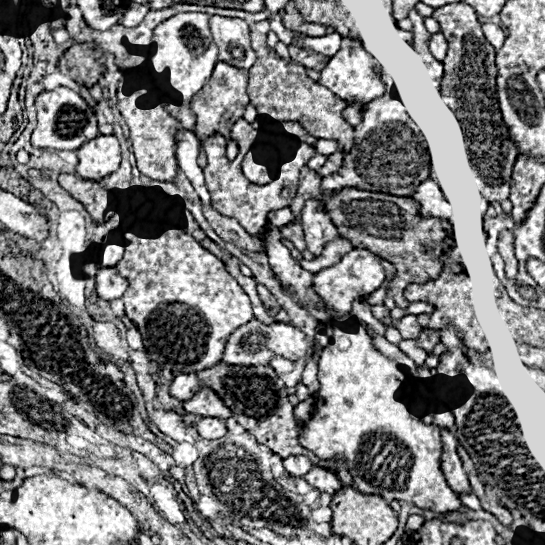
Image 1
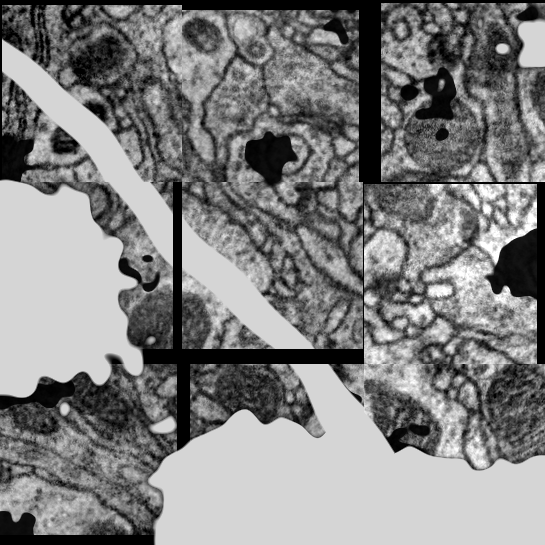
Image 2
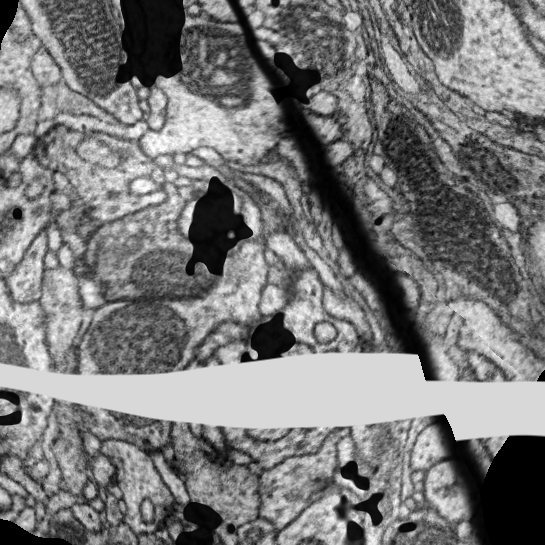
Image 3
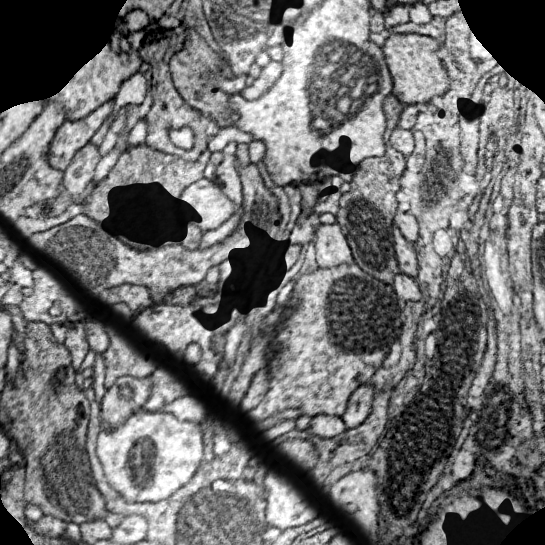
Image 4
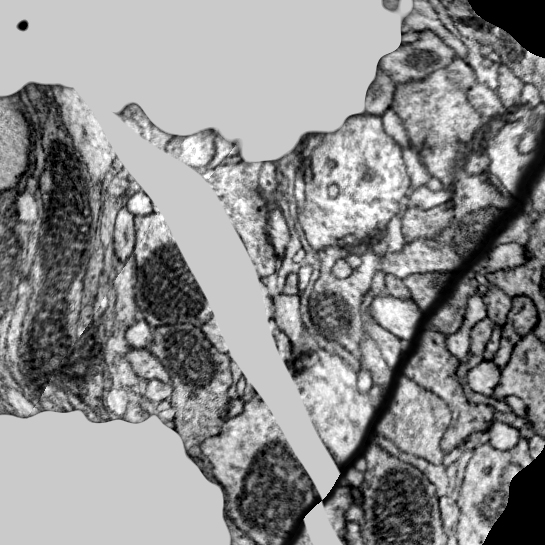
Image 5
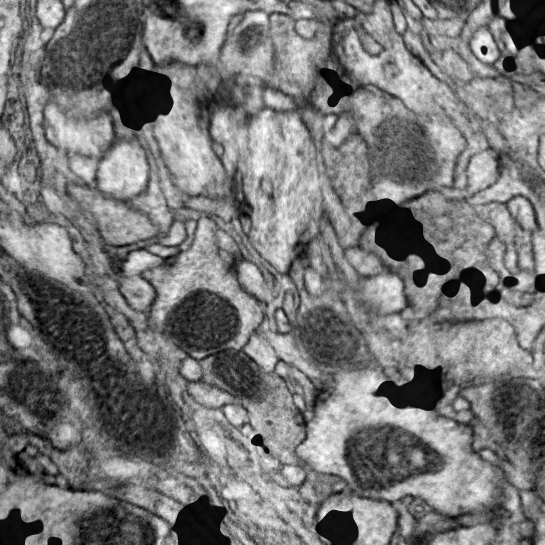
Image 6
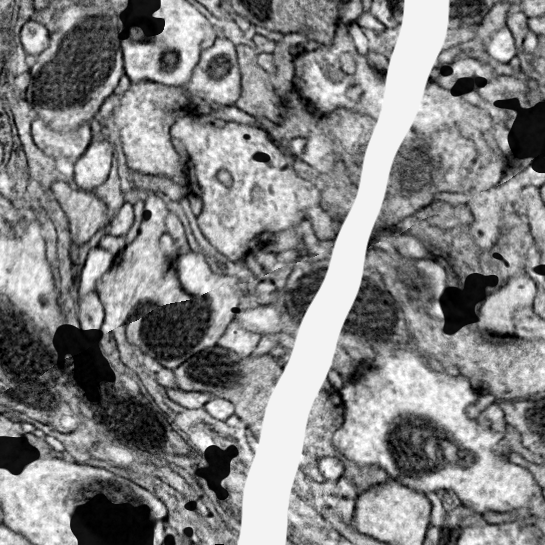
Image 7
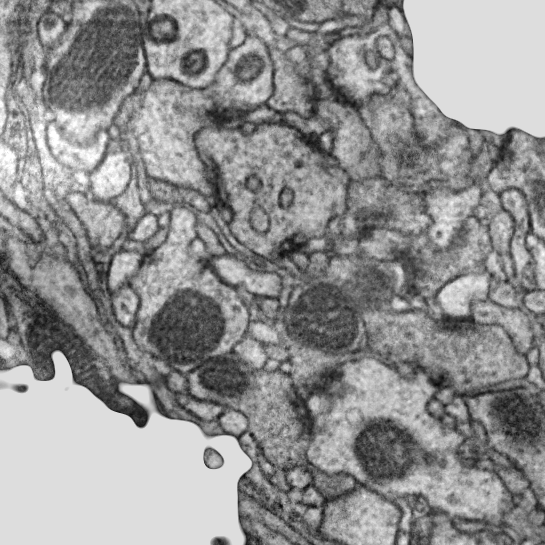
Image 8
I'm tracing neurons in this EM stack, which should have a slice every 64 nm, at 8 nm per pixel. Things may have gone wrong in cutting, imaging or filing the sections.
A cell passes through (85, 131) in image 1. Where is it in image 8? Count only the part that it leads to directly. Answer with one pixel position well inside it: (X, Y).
(80, 158)

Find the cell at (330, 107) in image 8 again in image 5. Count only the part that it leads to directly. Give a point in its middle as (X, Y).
(423, 198)

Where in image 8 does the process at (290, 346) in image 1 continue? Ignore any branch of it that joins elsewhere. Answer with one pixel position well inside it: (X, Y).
(250, 351)

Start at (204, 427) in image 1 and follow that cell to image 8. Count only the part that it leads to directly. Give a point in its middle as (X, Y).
(235, 424)

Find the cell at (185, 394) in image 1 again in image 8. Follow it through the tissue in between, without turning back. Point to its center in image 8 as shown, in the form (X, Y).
(176, 382)

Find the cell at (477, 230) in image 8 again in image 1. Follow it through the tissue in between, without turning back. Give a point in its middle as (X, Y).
(386, 225)

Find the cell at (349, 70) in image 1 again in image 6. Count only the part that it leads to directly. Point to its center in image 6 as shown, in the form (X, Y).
(401, 74)

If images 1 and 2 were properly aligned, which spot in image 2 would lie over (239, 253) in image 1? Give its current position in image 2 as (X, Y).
(267, 219)

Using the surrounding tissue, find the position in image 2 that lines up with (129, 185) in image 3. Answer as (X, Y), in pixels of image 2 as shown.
(458, 287)

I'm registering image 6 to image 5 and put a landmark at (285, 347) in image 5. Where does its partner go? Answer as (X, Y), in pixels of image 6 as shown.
(306, 381)

